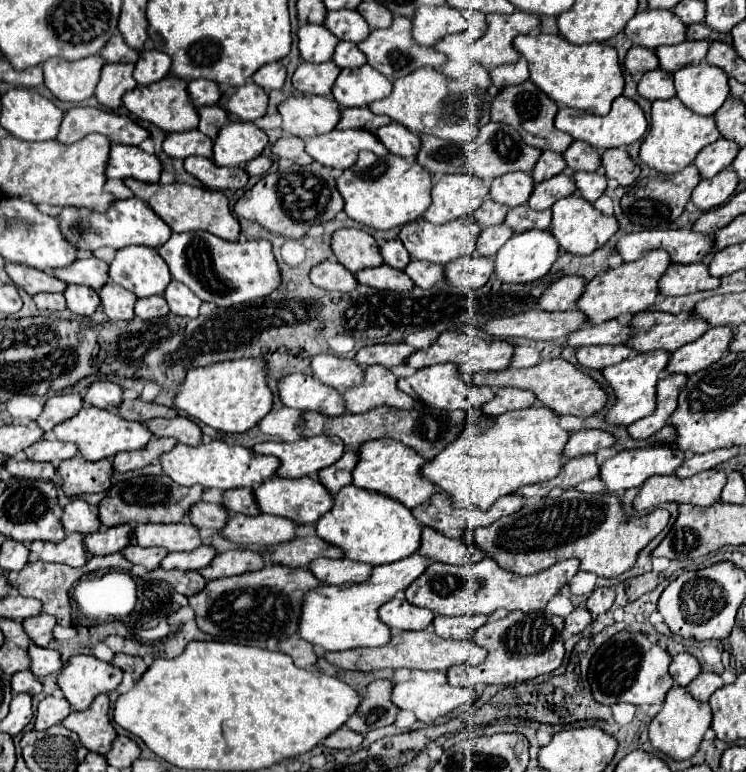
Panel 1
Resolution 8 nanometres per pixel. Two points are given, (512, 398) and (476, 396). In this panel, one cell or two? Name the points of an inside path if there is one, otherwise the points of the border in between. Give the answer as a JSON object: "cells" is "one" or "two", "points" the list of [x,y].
{"cells":"two","points":[[479,410],[485,403],[488,403],[489,401],[491,401],[491,399],[493,399],[493,397],[495,397],[495,389]]}

